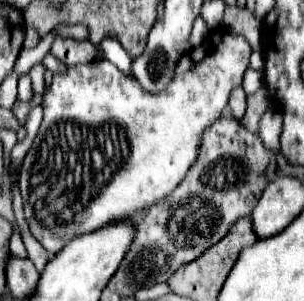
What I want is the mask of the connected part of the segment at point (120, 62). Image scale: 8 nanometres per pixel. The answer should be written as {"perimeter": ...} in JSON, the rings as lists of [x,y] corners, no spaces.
{"perimeter":[[[107,36],[107,38],[103,38],[101,42],[99,42],[99,52],[103,54],[103,58],[105,60],[109,60],[109,62],[113,62],[115,66],[119,66],[119,70],[123,70],[125,74],[131,74],[131,58],[129,58],[129,54],[123,50],[123,46],[121,46],[121,42],[115,38],[115,36]]]}

